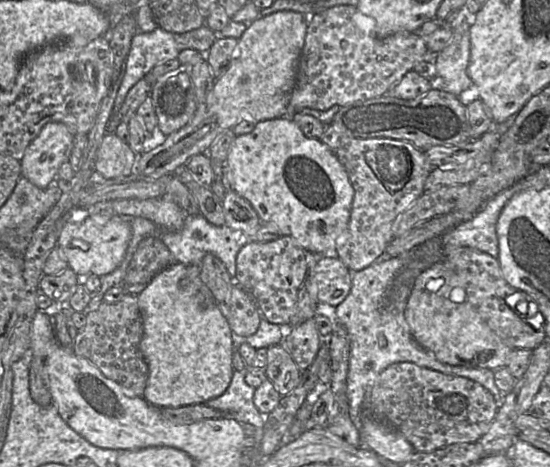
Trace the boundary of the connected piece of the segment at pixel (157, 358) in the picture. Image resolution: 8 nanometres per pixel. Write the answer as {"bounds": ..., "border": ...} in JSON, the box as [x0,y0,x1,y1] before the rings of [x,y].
{"bounds":[137,262,236,408],"border":[[[175,262],[159,272],[148,286],[137,295],[138,306],[143,320],[143,336],[140,351],[149,369],[143,397],[151,405],[160,408],[206,403],[221,396],[230,385],[234,368],[233,351],[236,347],[234,336],[222,309],[216,303],[210,290],[200,276],[190,279],[188,266]]]}

